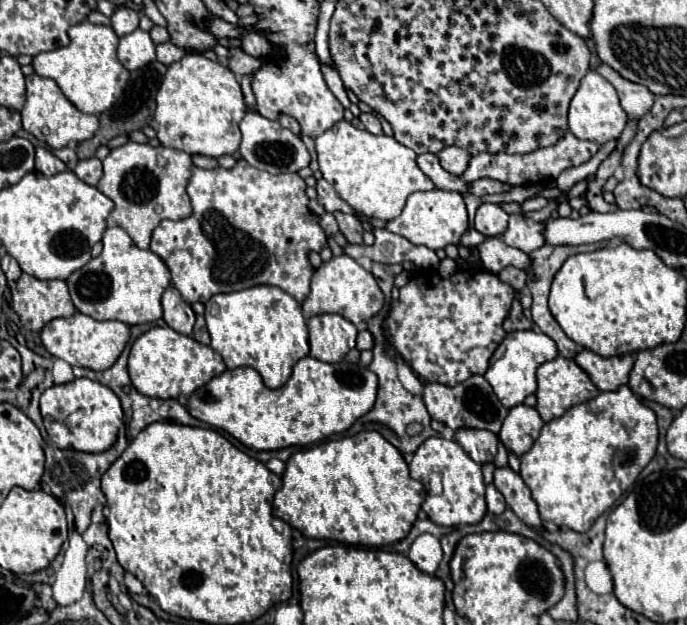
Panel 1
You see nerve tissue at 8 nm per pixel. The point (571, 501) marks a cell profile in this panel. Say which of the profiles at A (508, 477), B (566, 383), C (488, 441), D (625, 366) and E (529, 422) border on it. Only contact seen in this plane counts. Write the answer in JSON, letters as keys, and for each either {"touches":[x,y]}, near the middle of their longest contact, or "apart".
{"A":{"touches":[531,496]},"B":{"touches":[571,406]},"C":"apart","D":{"touches":[615,388]},"E":{"touches":[534,441]}}

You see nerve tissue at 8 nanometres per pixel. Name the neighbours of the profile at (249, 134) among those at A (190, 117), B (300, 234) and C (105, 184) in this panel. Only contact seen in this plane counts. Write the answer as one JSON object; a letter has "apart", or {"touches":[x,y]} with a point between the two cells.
{"A":{"touches":[240,130]},"B":{"touches":[265,170]},"C":"apart"}

